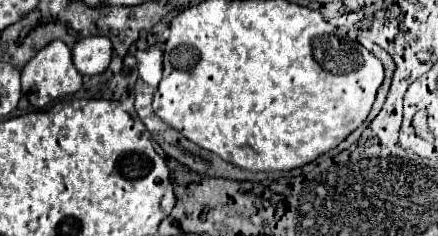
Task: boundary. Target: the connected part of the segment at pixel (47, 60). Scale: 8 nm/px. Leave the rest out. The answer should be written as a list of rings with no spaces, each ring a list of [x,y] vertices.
[[[52,40],[22,68],[22,94],[36,108],[44,108],[54,98],[74,94],[76,90],[80,90],[80,86],[82,86],[82,74],[74,68],[70,48],[62,40]]]

